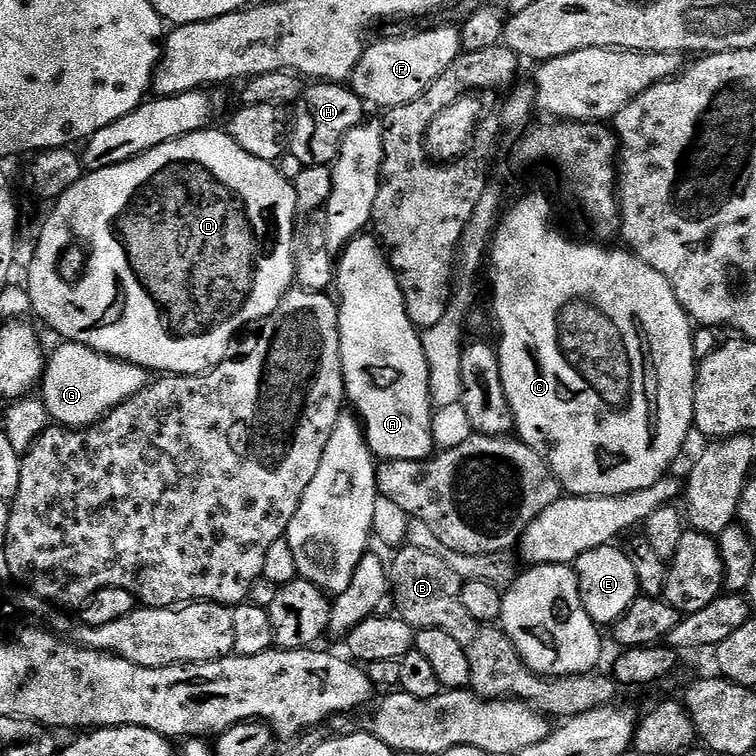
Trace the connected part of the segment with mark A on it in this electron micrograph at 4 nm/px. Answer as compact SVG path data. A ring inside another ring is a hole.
M357 235L355 240L349 240L347 248L343 249L342 255L336 264L336 278L334 281L334 292L338 297L338 331L340 332L340 346L342 350L342 373L345 375L345 390L347 392L347 403L356 407L359 423L362 425L365 440L368 441L368 449L373 457L381 461L391 462L394 460L427 460L433 455L434 445L432 443L432 418L434 415L434 405L429 396L428 368L426 354L423 353L425 341L420 338L421 333L410 322L404 295L400 289L400 283L396 280L396 274L392 271L392 266L388 262L385 249L375 235Z

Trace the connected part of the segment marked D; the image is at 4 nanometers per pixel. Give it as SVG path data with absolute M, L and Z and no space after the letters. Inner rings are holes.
M215 126L180 136L177 140L171 140L162 146L154 146L154 150L143 152L133 160L109 168L85 171L81 179L51 205L52 213L49 214L48 221L40 232L40 241L36 244L36 253L32 256L32 265L28 268L26 281L32 299L32 312L40 315L58 335L64 336L60 338L74 344L87 344L94 351L101 352L103 356L125 360L128 364L137 364L139 368L146 368L152 374L198 376L201 372L216 367L218 363L216 355L227 350L228 339L239 328L244 328L255 320L263 321L271 317L279 309L285 292L293 287L296 274L294 241L298 236L296 202L298 206L295 183L285 177L273 161L254 158L254 154L246 154L246 150L242 150L242 146L238 146L238 142L234 142L234 138L228 135L227 131L220 129L219 132ZM75 240L84 244L88 253L84 256L84 272L78 273L76 280L67 280L60 273L60 259Z

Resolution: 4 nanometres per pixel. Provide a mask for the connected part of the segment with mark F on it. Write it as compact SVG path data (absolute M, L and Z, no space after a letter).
M436 28L433 32L424 32L421 36L408 36L405 40L384 40L381 44L369 43L364 49L358 66L351 74L350 87L364 100L365 105L381 110L401 108L420 99L436 79L460 57L460 28Z

